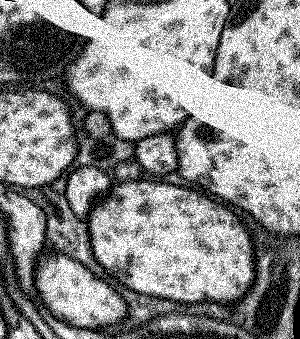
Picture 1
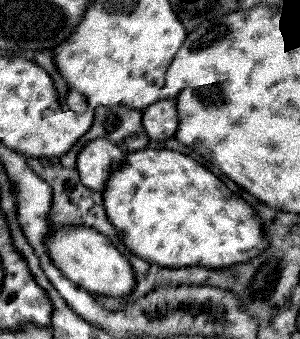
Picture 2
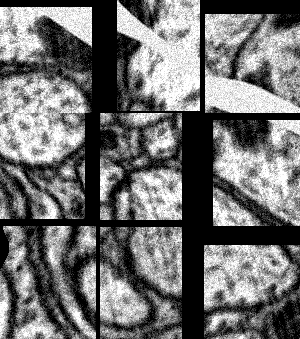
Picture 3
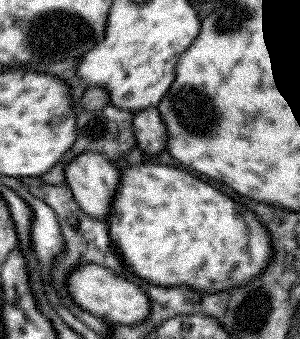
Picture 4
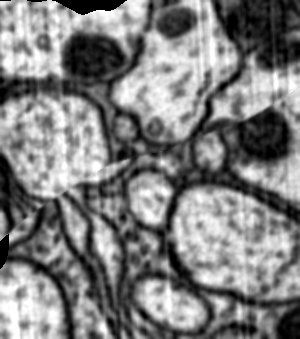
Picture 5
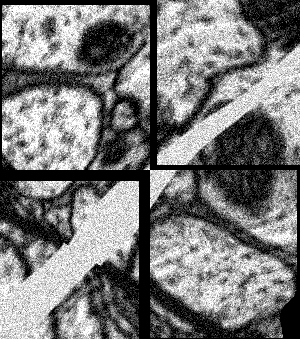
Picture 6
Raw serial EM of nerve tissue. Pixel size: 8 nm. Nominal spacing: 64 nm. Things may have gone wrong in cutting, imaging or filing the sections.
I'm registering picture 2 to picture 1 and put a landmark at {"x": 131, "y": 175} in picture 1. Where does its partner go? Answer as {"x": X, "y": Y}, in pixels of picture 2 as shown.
{"x": 136, "y": 142}

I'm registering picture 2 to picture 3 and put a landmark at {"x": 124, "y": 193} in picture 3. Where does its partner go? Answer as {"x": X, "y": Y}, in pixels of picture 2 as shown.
{"x": 123, "y": 182}

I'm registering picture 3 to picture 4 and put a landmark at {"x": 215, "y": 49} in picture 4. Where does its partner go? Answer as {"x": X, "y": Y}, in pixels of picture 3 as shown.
{"x": 286, "y": 38}

